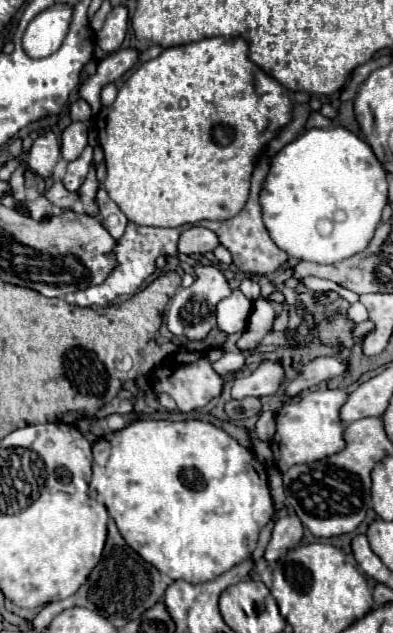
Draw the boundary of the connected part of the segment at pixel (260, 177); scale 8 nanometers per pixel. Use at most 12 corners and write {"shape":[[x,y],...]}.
{"shape":[[258,155],[250,197],[236,217],[204,221],[250,275],[272,275],[288,261],[262,223],[258,193],[268,173]]}

